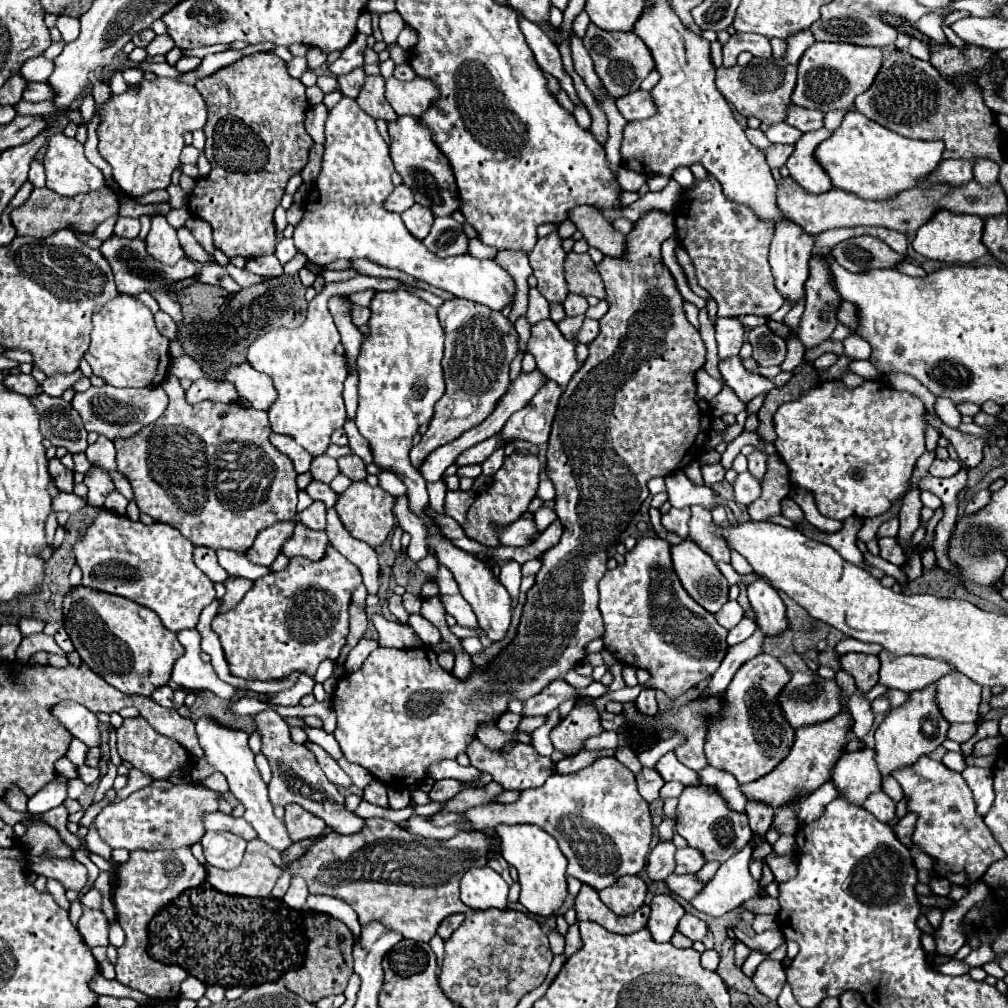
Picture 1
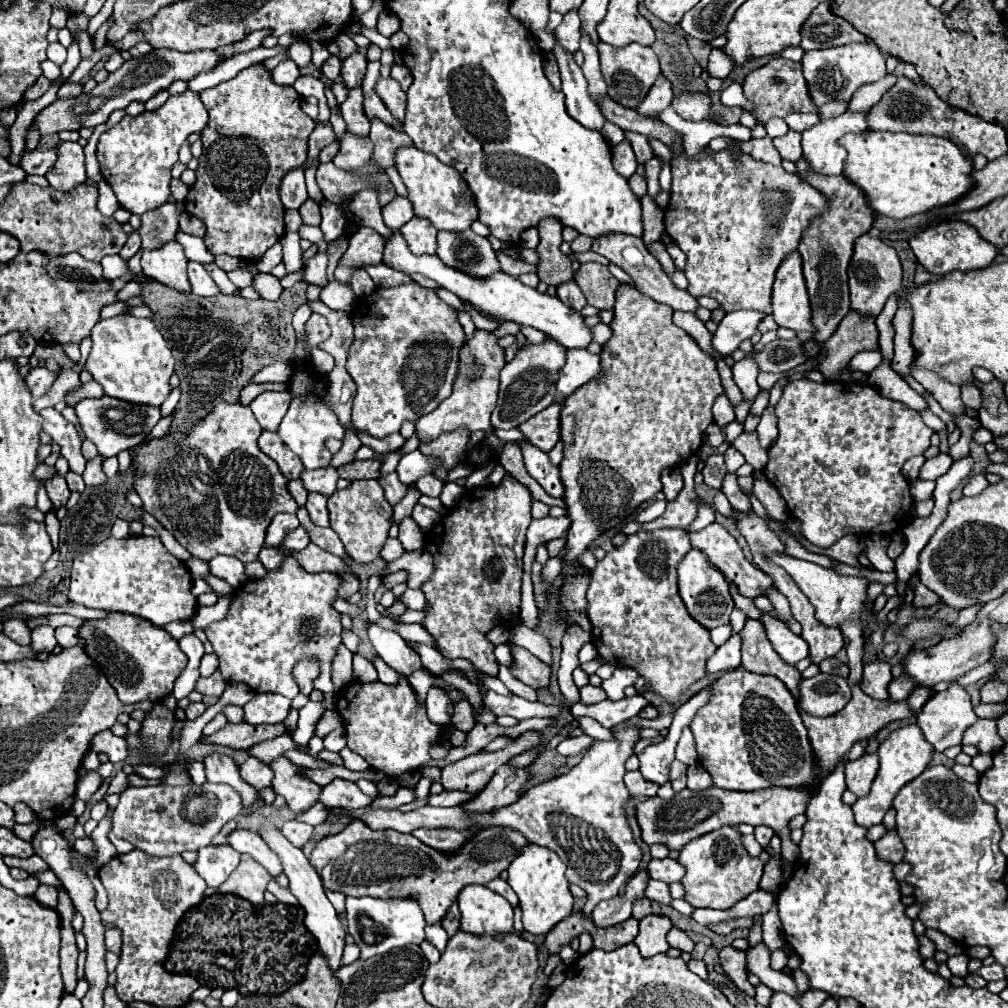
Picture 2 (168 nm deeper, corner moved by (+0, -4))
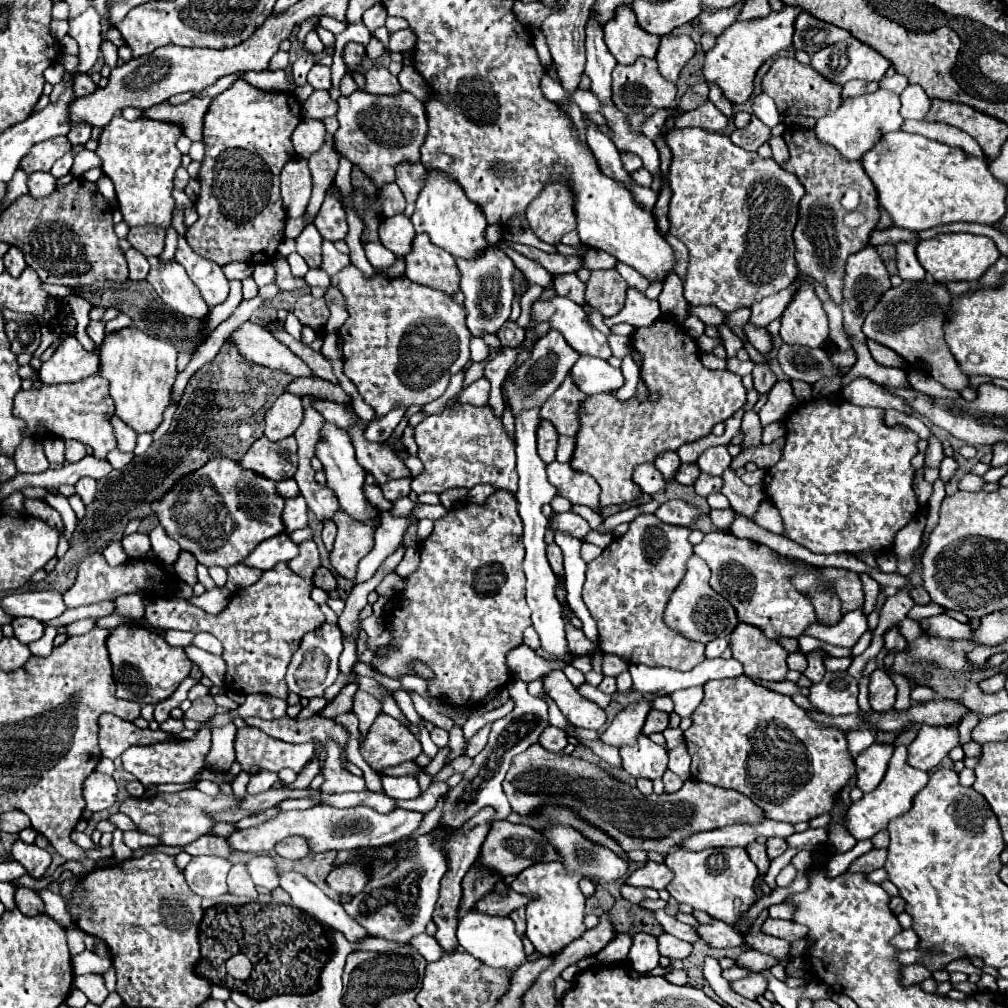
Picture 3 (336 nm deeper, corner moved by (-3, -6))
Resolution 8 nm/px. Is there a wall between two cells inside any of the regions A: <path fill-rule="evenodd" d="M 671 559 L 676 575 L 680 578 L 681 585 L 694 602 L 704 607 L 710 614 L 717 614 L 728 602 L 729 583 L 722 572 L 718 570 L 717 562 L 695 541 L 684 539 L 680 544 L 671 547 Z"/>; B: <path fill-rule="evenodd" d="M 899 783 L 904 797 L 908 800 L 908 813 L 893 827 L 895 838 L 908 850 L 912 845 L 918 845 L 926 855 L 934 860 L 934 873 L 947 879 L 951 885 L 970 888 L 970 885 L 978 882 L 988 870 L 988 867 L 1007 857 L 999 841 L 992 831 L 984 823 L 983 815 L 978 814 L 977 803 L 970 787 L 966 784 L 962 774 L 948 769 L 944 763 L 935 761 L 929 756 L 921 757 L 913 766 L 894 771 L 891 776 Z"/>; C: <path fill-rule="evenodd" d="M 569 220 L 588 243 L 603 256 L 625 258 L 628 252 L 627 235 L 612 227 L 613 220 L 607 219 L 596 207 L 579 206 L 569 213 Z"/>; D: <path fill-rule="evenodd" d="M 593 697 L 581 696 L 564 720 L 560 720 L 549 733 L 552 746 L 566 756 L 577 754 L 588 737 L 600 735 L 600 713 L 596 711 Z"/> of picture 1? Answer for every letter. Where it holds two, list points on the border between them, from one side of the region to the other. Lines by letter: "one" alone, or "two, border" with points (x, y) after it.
A: one
B: two, border (908, 813), (913, 813), (916, 816), (911, 834), (911, 841), (913, 843)
C: one
D: one

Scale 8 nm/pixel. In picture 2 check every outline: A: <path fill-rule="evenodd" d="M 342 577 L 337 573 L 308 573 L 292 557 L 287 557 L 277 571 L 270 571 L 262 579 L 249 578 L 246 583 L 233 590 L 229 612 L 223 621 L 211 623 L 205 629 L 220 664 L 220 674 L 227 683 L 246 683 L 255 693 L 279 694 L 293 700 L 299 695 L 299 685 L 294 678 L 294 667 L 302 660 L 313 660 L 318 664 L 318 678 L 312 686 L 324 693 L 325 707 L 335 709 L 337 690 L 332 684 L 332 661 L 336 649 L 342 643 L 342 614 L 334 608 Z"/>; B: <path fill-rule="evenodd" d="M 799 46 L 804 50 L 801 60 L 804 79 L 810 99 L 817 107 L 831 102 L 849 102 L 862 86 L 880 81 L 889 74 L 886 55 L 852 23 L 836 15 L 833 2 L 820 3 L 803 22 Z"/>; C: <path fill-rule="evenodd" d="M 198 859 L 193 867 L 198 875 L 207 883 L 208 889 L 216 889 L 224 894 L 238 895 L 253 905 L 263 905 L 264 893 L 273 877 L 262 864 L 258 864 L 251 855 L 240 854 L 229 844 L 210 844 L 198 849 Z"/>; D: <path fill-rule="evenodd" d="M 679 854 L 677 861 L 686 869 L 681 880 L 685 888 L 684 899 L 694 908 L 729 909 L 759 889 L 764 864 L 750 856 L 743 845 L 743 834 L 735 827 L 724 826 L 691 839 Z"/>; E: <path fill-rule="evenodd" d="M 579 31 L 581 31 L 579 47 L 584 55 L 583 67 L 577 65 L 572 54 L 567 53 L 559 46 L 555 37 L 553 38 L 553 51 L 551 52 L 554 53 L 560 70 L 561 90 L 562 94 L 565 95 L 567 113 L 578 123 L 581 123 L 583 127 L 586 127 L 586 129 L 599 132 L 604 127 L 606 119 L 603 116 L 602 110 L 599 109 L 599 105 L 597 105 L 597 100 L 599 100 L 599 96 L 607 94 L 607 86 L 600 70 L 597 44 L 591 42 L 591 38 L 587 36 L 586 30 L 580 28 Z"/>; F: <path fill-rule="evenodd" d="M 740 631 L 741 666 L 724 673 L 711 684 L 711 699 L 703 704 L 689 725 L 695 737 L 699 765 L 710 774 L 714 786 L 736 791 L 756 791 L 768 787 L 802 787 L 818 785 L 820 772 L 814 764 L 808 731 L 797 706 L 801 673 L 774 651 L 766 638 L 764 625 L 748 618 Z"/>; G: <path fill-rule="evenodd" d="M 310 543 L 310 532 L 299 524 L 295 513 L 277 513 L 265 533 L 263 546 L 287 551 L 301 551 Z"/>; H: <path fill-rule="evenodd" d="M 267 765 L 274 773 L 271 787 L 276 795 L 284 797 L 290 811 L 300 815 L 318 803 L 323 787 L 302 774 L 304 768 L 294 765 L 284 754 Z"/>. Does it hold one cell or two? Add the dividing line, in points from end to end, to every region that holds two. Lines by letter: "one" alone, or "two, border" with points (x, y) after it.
A: one
B: two, border (870, 41), (843, 43), (838, 46), (810, 49), (804, 52)
C: two, border (241, 854), (237, 866), (215, 888)
D: one
E: two, border (582, 67), (583, 77), (587, 83), (589, 94), (596, 102)
F: two, border (741, 666), (758, 673), (774, 674), (796, 698)
G: two, border (299, 526), (296, 526), (282, 540), (278, 545), (279, 548)
H: one

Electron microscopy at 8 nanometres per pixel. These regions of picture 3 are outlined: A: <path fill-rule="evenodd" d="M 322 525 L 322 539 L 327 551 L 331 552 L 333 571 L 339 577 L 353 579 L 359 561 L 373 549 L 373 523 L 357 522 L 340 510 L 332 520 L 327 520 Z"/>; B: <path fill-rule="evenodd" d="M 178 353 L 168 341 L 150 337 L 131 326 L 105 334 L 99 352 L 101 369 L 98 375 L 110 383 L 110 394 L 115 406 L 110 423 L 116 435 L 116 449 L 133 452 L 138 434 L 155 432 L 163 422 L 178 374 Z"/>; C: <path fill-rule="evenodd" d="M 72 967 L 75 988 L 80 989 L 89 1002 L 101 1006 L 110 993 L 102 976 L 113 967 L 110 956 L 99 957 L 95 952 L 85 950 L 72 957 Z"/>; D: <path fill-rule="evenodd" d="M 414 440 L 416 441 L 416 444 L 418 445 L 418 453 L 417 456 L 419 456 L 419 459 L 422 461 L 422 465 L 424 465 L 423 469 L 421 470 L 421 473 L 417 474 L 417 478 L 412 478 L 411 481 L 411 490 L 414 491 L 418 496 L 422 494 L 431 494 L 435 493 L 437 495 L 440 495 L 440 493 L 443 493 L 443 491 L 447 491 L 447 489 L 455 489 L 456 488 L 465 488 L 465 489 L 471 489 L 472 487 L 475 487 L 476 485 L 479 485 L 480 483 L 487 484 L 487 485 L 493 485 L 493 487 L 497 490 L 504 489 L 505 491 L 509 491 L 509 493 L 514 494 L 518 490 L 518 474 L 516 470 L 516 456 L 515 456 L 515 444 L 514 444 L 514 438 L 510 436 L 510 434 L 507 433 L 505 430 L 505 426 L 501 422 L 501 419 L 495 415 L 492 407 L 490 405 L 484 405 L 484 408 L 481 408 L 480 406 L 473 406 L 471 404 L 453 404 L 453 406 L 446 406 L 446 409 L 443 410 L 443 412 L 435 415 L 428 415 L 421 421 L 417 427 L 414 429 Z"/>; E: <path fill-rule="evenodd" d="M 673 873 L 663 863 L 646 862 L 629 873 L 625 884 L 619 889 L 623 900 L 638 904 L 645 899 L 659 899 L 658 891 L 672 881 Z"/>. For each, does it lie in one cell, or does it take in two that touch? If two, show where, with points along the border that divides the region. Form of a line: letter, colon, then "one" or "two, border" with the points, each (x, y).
A: two, border (332, 519), (337, 531), (331, 551)
B: two, border (114, 416), (116, 415), (128, 424), (137, 434)
C: two, border (74, 975), (89, 972), (101, 975)
D: one
E: two, border (624, 884), (639, 887), (646, 886), (657, 891)

